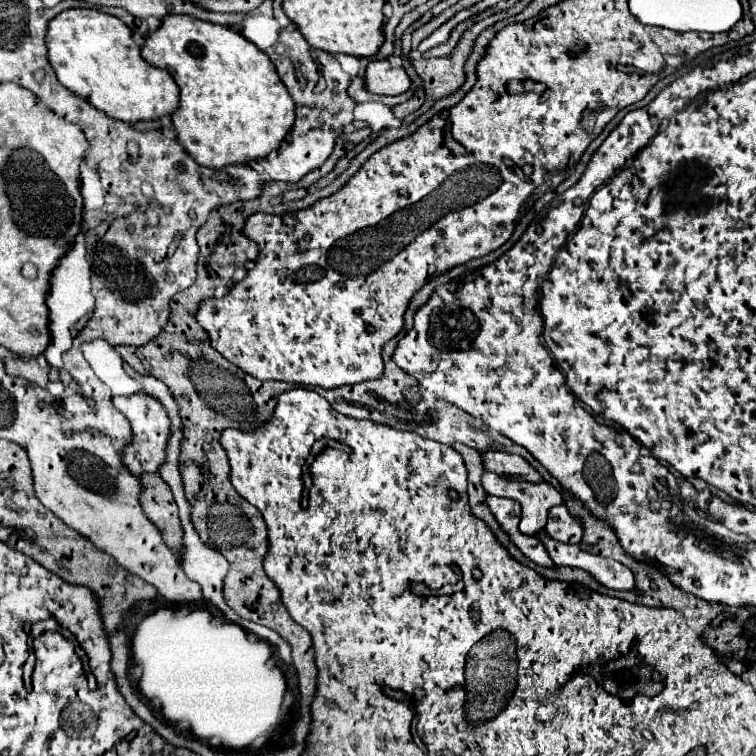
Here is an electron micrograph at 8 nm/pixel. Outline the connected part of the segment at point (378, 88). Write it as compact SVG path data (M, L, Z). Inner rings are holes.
M372 60L366 66L364 86L372 94L396 96L408 90L410 80L402 68L392 68L386 60Z

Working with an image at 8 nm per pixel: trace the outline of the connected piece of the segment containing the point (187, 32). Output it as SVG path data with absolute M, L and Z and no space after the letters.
M166 14L160 26L146 36L142 58L156 68L172 74L180 88L180 104L172 114L172 124L178 142L200 164L208 168L224 168L228 164L246 164L254 158L264 158L280 146L294 122L294 102L280 82L276 68L268 56L258 50L242 34L232 32L228 26L204 22L186 14Z

